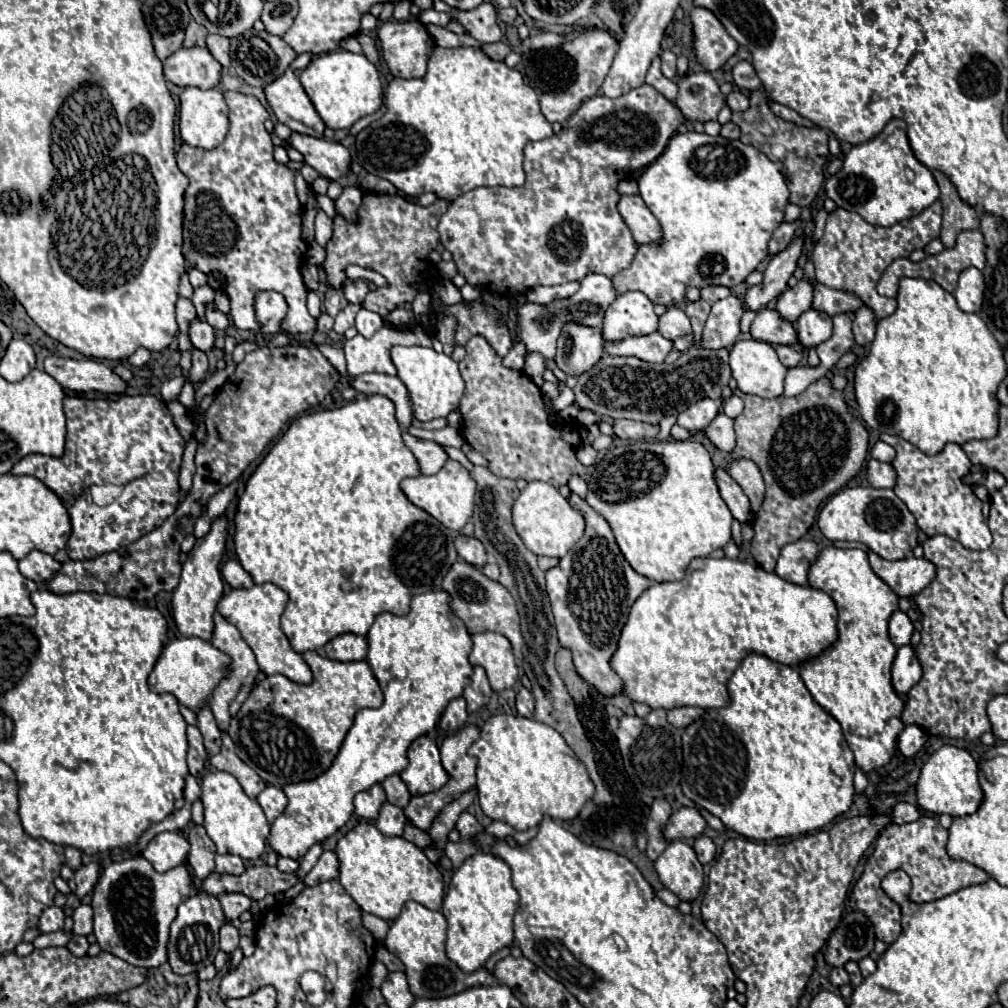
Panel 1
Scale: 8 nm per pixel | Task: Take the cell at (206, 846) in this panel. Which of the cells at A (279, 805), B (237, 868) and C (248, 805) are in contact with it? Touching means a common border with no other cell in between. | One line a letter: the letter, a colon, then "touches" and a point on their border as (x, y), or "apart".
A: apart
B: touches (214, 861)
C: touches (210, 838)

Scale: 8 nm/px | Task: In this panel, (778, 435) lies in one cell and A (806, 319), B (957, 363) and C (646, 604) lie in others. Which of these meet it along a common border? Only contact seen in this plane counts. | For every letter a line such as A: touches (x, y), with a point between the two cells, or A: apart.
A: apart
B: touches (861, 419)
C: touches (761, 566)

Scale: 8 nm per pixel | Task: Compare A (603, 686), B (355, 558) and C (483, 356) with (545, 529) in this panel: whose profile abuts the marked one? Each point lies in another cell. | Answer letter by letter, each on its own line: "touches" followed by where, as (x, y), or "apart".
A: touches (584, 528)
B: apart
C: touches (545, 482)

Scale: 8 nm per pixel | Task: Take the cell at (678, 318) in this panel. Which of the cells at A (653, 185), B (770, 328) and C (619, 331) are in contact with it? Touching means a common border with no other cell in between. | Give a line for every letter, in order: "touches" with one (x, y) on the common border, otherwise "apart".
A: touches (674, 305)
B: apart
C: touches (658, 323)

